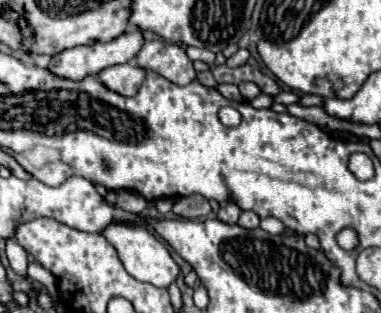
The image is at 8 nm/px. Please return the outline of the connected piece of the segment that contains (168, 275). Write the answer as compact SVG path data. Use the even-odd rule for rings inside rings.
M110 224L104 232L102 232L110 244L118 250L118 256L124 264L124 268L128 270L130 276L134 276L140 282L148 282L154 284L158 288L168 288L170 284L176 282L178 274L180 274L180 266L176 264L176 260L170 256L170 252L166 250L166 246L162 242L158 242L158 238L146 228L146 226L132 226L132 224Z

